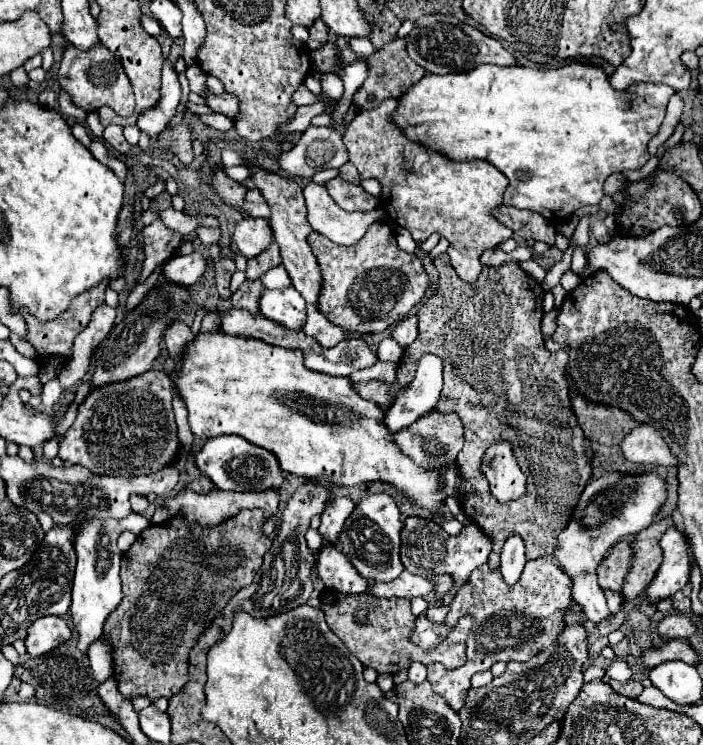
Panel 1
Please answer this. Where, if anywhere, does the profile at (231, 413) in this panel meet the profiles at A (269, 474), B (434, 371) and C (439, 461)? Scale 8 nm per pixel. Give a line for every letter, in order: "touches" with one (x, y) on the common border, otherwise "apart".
A: touches (254, 445)
B: touches (385, 425)
C: touches (417, 463)

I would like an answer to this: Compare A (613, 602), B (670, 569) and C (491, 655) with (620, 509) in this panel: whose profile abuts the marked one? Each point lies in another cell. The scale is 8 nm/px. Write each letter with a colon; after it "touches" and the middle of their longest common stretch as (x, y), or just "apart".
A: touches (606, 601)
B: apart
C: touches (568, 576)

